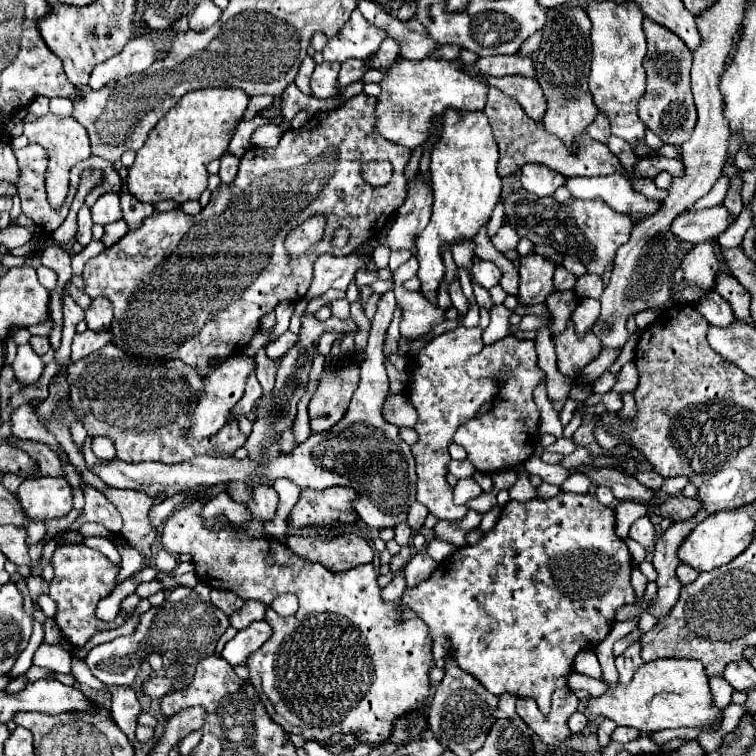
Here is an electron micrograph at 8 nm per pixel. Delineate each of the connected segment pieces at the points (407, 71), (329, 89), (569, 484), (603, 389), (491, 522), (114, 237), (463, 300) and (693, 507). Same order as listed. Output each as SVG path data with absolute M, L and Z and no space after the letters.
M408 61L392 63L390 73L380 81L382 93L378 97L376 115L378 115L378 133L398 145L408 149L420 147L430 133L430 119L434 115L442 115L448 107L466 109L466 111L482 111L486 105L490 85L484 85L484 77L472 77L472 73L464 73L464 69L456 69L456 61Z
M324 61L324 63L316 65L316 69L312 73L312 81L310 81L312 97L318 97L318 99L334 97L336 89L338 89L338 83L336 83L338 71L340 71L340 63Z
M578 473L578 475L570 475L564 485L562 485L562 491L566 493L588 493L588 487L590 487L590 481L586 475Z
M606 371L602 377L598 377L598 379L594 381L594 393L600 393L600 395L604 395L604 393L612 391L612 387L616 385L616 381L618 381L618 373Z
M495 506L493 509L483 514L478 530L483 534L488 533L498 521L501 510L499 506Z
M120 219L120 221L112 223L112 225L106 225L106 227L104 227L104 237L102 237L104 245L106 245L106 247L114 245L126 231L128 231L128 225L126 225L124 219Z
M454 279L454 281L450 283L450 287L448 287L448 295L450 295L450 299L452 299L452 305L458 309L458 317L464 317L464 315L468 313L469 302L462 291L458 279Z
M680 495L680 497L670 497L670 499L662 501L660 509L648 509L648 515L660 515L660 517L670 517L672 521L680 521L680 519L688 519L688 517L696 515L698 509L700 509L698 497L688 499L688 497Z

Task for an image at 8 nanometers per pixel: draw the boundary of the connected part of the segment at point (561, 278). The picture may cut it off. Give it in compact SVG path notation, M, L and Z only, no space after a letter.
M556 267L556 273L554 273L554 283L556 283L556 291L574 289L576 275L572 275L570 271L566 271L564 267Z

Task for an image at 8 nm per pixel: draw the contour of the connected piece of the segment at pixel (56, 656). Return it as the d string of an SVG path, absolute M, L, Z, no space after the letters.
M40 645L34 655L34 665L56 673L70 673L70 653L60 645Z

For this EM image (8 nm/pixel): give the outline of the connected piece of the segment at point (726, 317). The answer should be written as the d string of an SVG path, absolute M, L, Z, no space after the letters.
M710 293L708 297L704 297L698 305L700 313L710 321L710 325L716 325L716 327L724 327L724 325L730 325L734 315L732 315L732 307L718 297L718 293Z

